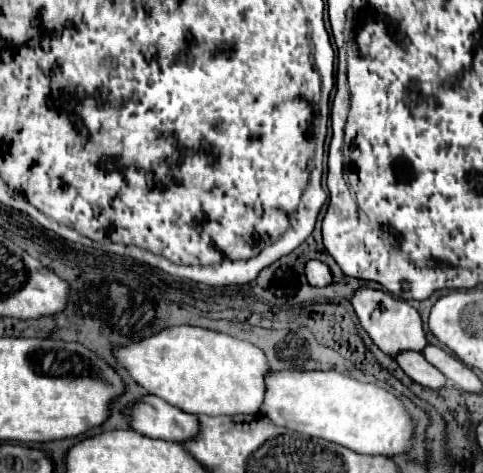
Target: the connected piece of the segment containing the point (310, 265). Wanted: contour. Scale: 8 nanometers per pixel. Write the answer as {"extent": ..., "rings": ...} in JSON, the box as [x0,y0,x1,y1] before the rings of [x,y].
{"extent":[305,260,331,288],"rings":[[[309,260],[309,262],[305,264],[305,278],[307,278],[307,282],[309,282],[311,286],[323,288],[323,286],[327,286],[327,284],[331,282],[331,272],[329,272],[329,268],[327,268],[323,262],[319,262],[319,260]]]}

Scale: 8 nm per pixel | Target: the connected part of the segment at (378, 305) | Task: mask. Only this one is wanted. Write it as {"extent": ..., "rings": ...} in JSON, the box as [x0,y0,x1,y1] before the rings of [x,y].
{"extent":[349,286,427,356],"rings":[[[363,286],[363,288],[359,288],[357,292],[351,294],[349,304],[353,306],[353,312],[355,312],[357,320],[361,322],[363,330],[371,336],[371,340],[385,354],[395,356],[395,354],[399,354],[403,350],[417,350],[417,352],[421,352],[427,346],[427,338],[425,338],[425,332],[423,332],[421,316],[405,300],[393,298],[391,294],[387,294],[383,290],[375,290],[375,288]]]}

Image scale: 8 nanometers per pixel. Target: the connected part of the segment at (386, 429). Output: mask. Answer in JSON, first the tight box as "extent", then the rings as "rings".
{"extent":[259,370,413,456],"rings":[[[337,370],[269,372],[269,376],[265,376],[265,404],[261,404],[259,414],[273,420],[279,428],[293,428],[303,436],[329,440],[359,454],[395,456],[411,446],[413,424],[397,396],[375,384],[353,380]]]}

